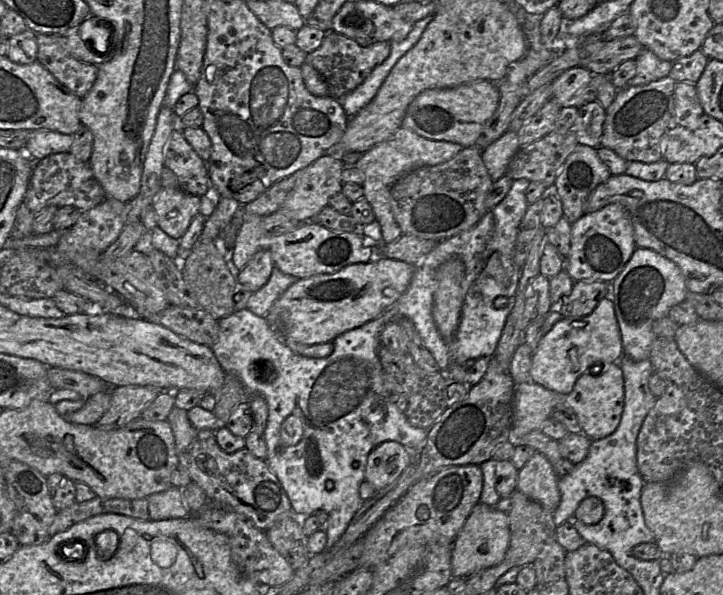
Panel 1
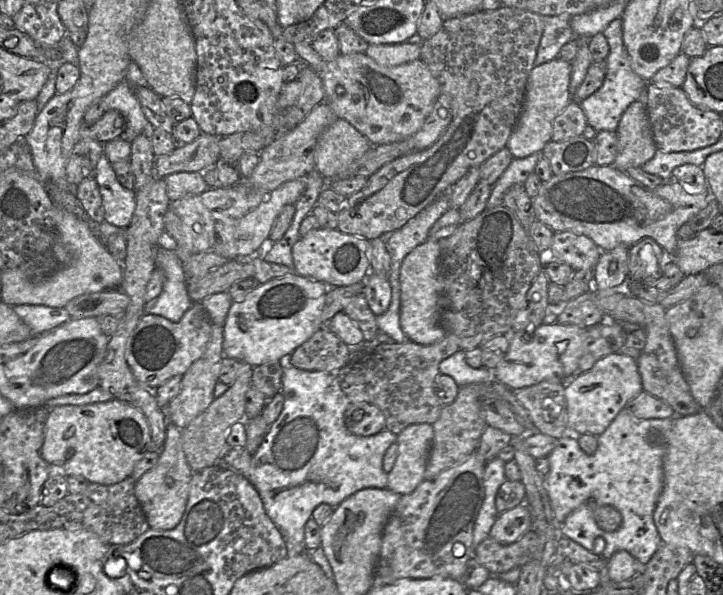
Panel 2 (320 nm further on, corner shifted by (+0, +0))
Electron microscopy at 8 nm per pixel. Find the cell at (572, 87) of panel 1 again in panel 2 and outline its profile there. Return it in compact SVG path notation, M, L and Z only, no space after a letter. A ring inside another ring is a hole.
M561 59L533 68L526 84L521 115L506 144L513 158L525 158L536 153L542 155L544 147L552 141L554 120L572 101L569 90L571 73L571 63Z

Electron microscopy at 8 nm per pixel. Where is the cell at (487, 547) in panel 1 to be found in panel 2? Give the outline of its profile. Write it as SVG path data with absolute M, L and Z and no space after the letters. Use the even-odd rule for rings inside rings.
M522 504L500 513L491 528L489 537L502 545L510 545L519 540L532 527L532 514L529 508Z

